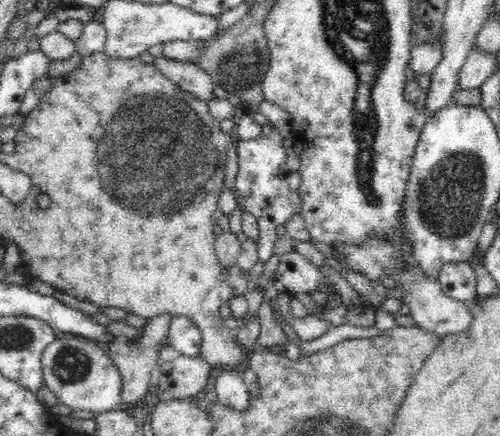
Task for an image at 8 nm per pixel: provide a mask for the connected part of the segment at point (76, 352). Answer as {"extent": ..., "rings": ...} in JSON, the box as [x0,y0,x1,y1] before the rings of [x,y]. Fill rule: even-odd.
{"extent":[41,334,122,412],"rings":[[[77,334],[56,338],[44,349],[41,364],[44,383],[59,399],[73,410],[103,412],[122,407],[122,376],[116,364],[100,347],[90,343],[90,339],[80,339]]]}

